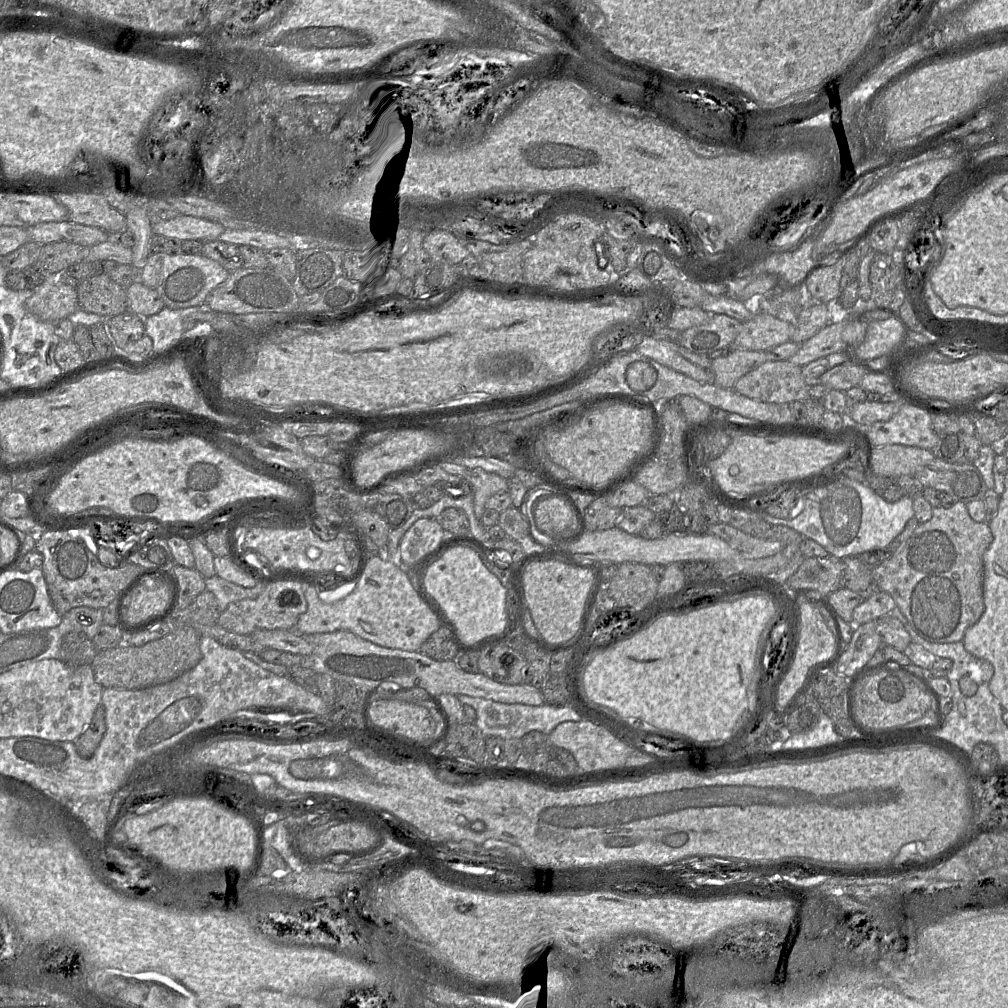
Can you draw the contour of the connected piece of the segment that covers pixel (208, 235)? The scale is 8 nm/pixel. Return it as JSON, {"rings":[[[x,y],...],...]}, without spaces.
{"rings":[[[179,215],[172,219],[152,224],[153,233],[180,240],[200,240],[202,242],[217,240],[226,229],[217,221],[189,215]]]}

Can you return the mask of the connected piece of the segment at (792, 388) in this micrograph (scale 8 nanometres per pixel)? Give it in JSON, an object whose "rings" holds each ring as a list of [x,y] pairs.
{"rings":[[[789,360],[766,361],[757,368],[743,375],[733,389],[749,398],[768,403],[789,404],[794,401],[804,401],[806,398],[822,400],[829,389],[823,384],[808,386],[803,378],[802,367]]]}

